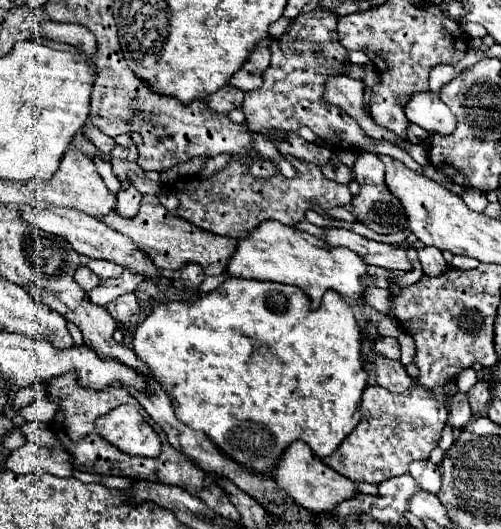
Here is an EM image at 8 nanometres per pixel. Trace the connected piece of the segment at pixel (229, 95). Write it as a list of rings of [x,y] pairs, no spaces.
[[[224,84],[216,94],[208,96],[208,104],[212,110],[216,112],[230,112],[234,108],[240,108],[244,100],[244,90],[232,86],[232,84]]]

